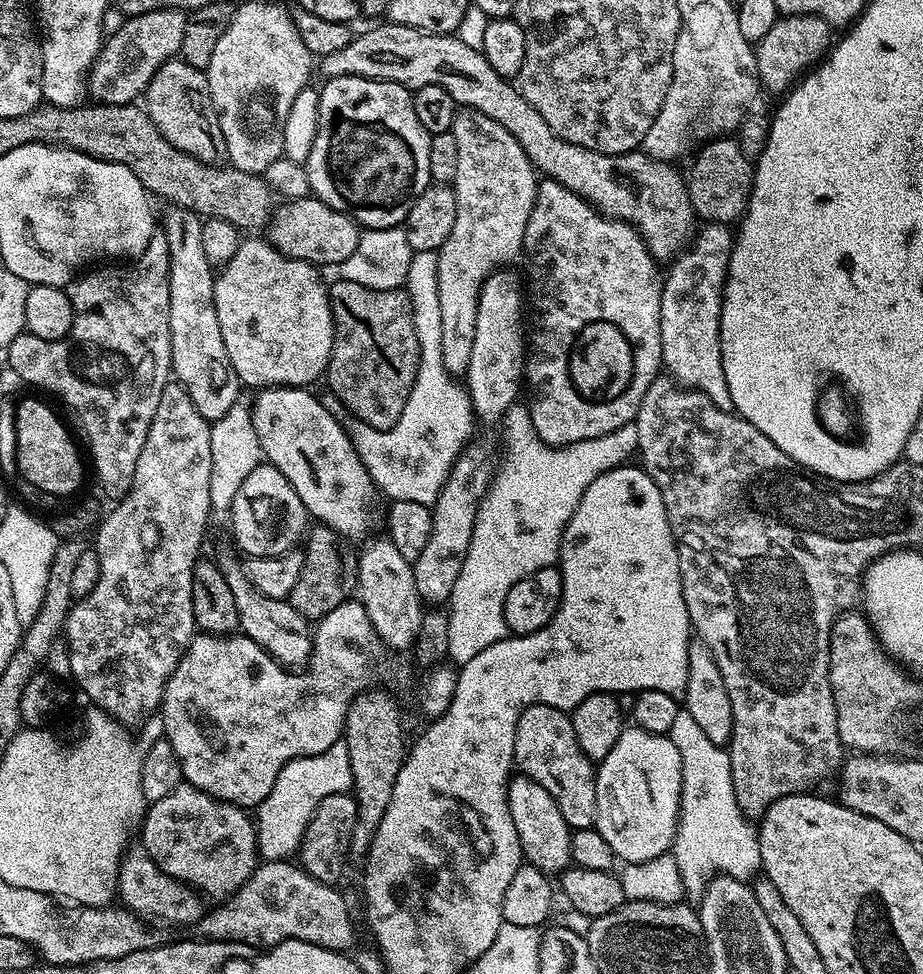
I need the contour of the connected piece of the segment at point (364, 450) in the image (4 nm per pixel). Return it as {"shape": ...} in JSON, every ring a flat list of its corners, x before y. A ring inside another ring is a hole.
{"shape":[[417,252,410,262,406,291,412,303,412,321,414,334,420,347,420,361,417,363,417,378,410,390,410,396,403,407,402,416,394,423,392,429,385,432,368,426,366,422,357,419,347,425,346,431,352,438,356,453,362,458,366,470,381,493,388,495,389,501,413,500,426,505,436,503,440,488,448,477,448,472,456,457,464,451,466,445,473,439,472,424,474,413,472,400,468,396,467,387,457,382,446,370,446,362,442,360,442,310,438,306,438,262,436,252]]}

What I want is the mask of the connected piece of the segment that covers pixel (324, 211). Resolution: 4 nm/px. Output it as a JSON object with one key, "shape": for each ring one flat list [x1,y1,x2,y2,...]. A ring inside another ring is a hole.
{"shape":[[315,198,290,200,281,205,273,211,266,225,266,239,283,256,304,260,313,266,339,266,354,254,354,250,358,250,362,228,346,213,334,210]]}

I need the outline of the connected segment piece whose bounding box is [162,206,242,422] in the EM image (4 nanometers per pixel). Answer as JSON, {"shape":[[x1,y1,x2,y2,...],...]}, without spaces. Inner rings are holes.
{"shape":[[177,206,169,207,168,217,162,224,166,234,166,246,170,250,170,342,172,343,172,376,190,394,198,414,209,422,218,420,241,399,242,385,234,366,230,366,230,354,226,354,226,342,222,342,222,326,218,326,218,310,214,306,214,267,207,261,202,246,203,223,196,213]]}

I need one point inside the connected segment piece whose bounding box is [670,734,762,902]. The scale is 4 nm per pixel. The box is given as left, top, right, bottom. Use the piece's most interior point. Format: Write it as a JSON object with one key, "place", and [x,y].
{"place":[724,842]}

